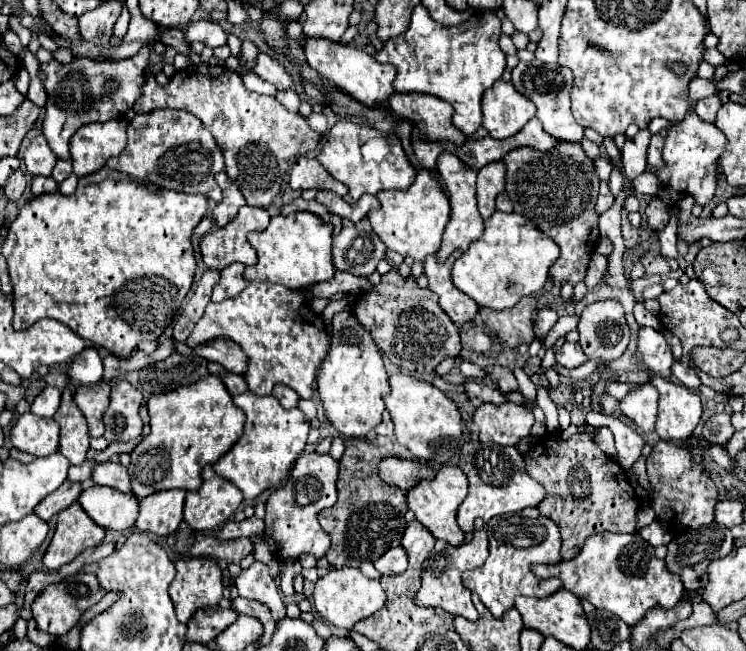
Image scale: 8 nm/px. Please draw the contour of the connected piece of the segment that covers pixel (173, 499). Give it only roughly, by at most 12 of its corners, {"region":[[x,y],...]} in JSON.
{"region":[[183,489],[139,501],[135,529],[167,537],[183,521]]}

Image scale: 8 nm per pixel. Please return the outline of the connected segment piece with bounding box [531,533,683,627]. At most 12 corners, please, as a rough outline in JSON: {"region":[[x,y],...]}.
{"region":[[595,533],[541,579],[631,627],[681,579],[637,533]]}

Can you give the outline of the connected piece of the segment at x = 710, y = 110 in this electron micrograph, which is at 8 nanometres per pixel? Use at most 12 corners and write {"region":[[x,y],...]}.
{"region":[[717,95],[701,99],[695,113],[713,123],[721,99]]}

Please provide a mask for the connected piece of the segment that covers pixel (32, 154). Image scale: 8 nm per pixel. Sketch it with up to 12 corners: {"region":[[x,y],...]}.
{"region":[[43,135],[31,141],[27,173],[49,177],[57,163]]}

